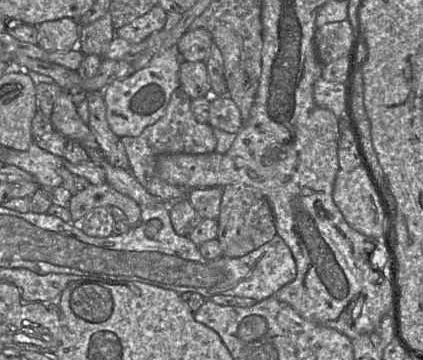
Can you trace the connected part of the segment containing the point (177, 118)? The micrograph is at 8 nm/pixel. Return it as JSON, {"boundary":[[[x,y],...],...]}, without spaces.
{"boundary":[[[180,85],[173,91],[164,115],[156,123],[147,126],[137,137],[120,137],[129,160],[130,172],[150,194],[162,203],[187,198],[188,192],[192,189],[171,185],[162,180],[156,172],[157,159],[166,154],[209,154],[215,152],[217,145],[213,127],[195,119],[191,110],[191,101],[190,96]]]}

